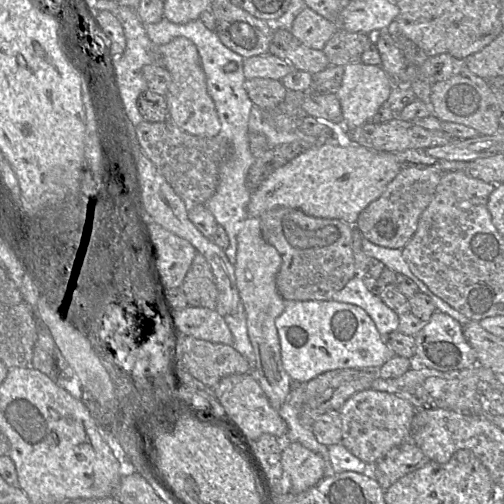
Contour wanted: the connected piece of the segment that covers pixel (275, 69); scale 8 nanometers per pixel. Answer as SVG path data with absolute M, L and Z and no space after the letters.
M271 53L245 58L243 64L243 72L247 80L252 78L281 80L294 70L296 69L291 63Z

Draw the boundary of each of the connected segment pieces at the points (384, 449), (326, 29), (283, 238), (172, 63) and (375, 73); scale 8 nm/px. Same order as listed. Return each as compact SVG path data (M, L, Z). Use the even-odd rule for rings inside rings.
M368 388L351 396L340 408L342 444L367 464L375 464L392 448L409 440L415 408L399 396Z
M305 7L294 19L289 29L303 45L323 50L338 27L311 8Z
M278 207L260 217L262 236L275 247L282 257L282 265L277 274L277 289L285 301L332 300L356 276L357 268L352 251L353 226L341 220L317 218L303 211Z
M175 37L157 47L158 62L171 74L171 82L165 95L169 120L183 131L204 137L214 137L221 130L221 124L214 102L207 92L206 77L201 66L195 44L185 37Z
M361 61L344 66L342 83L336 95L342 110L342 126L354 128L366 122L384 105L394 86L394 81L388 76L381 65L367 65Z

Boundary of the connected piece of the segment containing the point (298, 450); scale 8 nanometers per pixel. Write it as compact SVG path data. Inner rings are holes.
M290 442L282 451L281 464L291 483L291 492L301 493L324 477L324 459L298 442Z

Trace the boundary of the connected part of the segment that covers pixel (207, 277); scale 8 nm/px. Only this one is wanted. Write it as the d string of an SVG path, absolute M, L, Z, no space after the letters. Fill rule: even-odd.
M197 252L195 255L181 289L189 306L216 310L218 291L215 277L208 261L201 253Z

